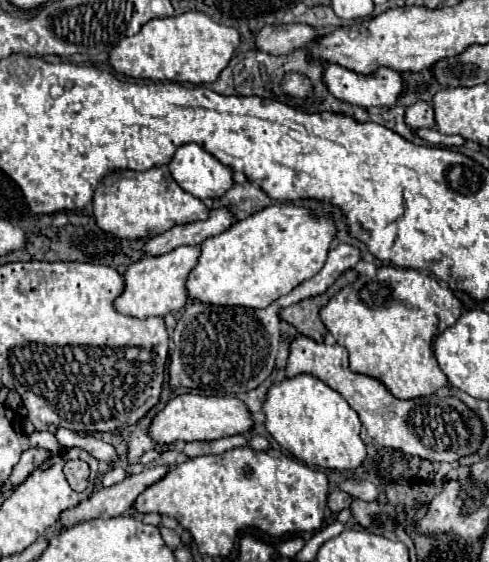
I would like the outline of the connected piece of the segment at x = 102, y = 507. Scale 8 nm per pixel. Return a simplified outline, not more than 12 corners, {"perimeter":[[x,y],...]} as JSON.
{"perimeter":[[150,467],[66,509],[58,523],[72,527],[96,517],[118,517],[168,467]]}

